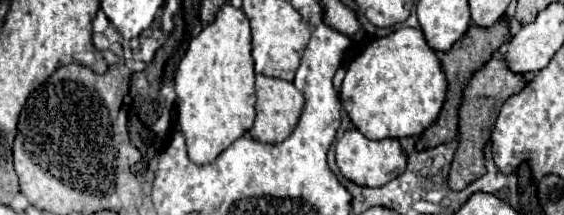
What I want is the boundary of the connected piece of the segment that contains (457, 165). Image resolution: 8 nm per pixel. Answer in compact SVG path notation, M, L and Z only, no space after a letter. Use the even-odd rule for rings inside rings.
M490 59L466 85L464 101L460 107L460 127L458 127L460 143L458 143L458 149L456 149L456 155L452 161L452 169L450 169L450 177L448 177L448 185L454 191L462 191L468 183L472 183L474 179L478 179L486 173L486 167L482 161L482 149L486 147L486 143L490 139L498 111L500 111L502 103L510 95L520 93L524 89L524 85L526 85L524 77L510 71L502 59Z

